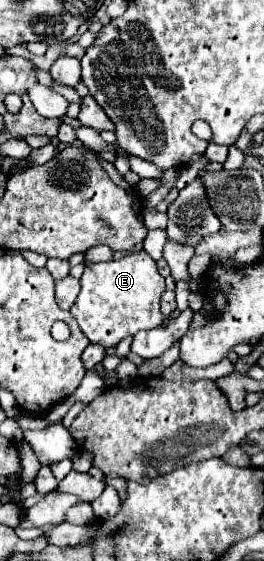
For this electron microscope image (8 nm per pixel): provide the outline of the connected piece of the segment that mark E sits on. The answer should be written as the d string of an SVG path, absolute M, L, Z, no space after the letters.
M129 253L117 261L87 265L81 277L81 293L71 307L81 331L91 343L107 349L115 347L121 339L135 335L141 329L153 329L163 323L159 299L165 291L165 279L157 273L155 261L145 253Z

